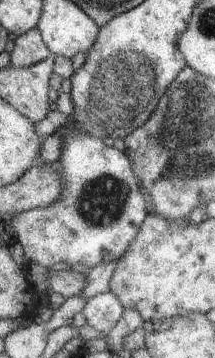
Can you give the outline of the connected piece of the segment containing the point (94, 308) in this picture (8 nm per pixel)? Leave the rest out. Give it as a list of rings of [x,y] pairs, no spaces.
[[[104,292],[88,300],[81,312],[87,324],[103,336],[110,333],[122,318],[124,305],[114,293]]]

